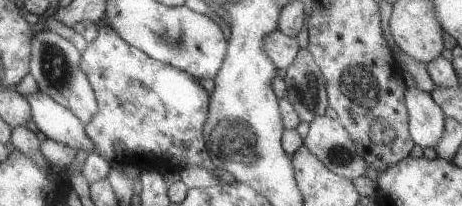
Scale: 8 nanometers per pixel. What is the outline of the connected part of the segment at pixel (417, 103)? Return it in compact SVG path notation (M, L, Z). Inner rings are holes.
M405 87L403 99L412 142L422 149L434 148L444 132L445 114L432 100L430 93L417 88Z

